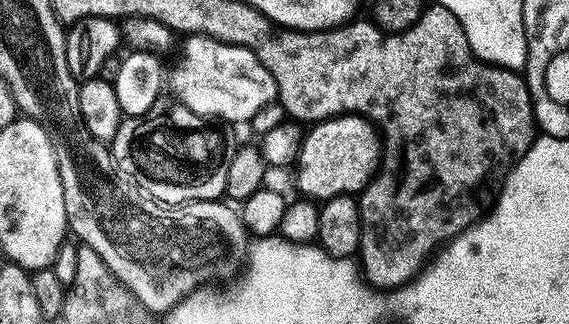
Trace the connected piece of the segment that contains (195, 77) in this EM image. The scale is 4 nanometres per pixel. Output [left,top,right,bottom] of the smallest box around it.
[167,35,277,125]

